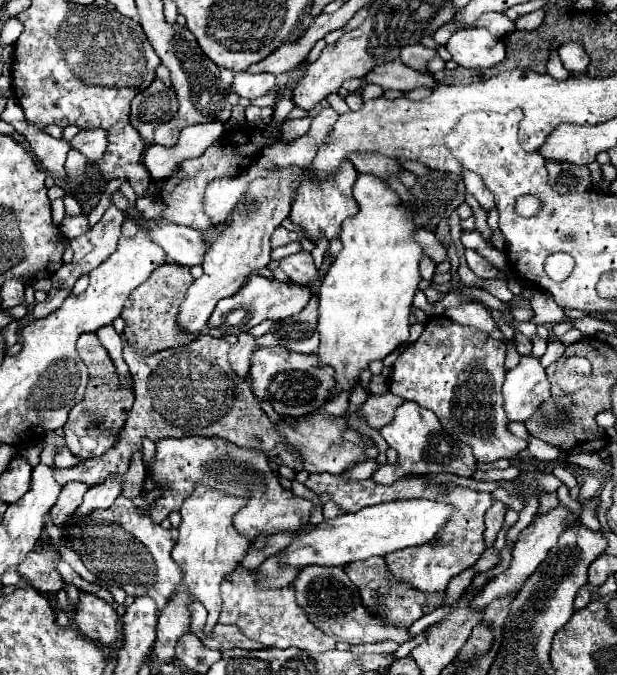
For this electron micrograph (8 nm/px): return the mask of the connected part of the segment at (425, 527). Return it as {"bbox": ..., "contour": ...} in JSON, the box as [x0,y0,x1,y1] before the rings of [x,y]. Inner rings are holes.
{"bbox":[284,498,456,566],"contour":[[[410,498],[410,500],[394,500],[376,506],[362,508],[358,512],[350,512],[344,516],[336,516],[334,520],[326,520],[318,524],[314,530],[300,534],[286,550],[284,564],[290,566],[346,566],[356,560],[366,560],[370,556],[386,556],[390,552],[420,546],[430,540],[444,528],[444,524],[456,514],[456,508],[438,500],[426,498]]]}

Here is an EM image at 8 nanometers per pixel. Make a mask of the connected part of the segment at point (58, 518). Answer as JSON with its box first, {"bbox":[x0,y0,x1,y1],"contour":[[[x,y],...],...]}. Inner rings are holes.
{"bbox":[50,482,90,526],"contour":[[[68,482],[60,496],[58,496],[58,502],[52,506],[50,510],[50,516],[52,516],[52,522],[56,526],[60,526],[68,514],[72,514],[80,504],[82,504],[82,498],[84,498],[84,492],[88,490],[90,486],[88,484],[82,484],[82,482]]]}

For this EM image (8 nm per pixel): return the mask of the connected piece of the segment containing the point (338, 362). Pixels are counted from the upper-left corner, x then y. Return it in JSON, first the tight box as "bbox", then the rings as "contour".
{"bbox":[318,174,424,394],"contour":[[[360,174],[354,182],[354,200],[360,206],[360,214],[344,222],[340,234],[344,248],[330,264],[330,270],[326,272],[318,294],[318,360],[322,366],[328,364],[336,370],[336,390],[332,394],[338,394],[340,390],[350,390],[358,380],[358,374],[368,368],[368,362],[382,360],[394,348],[408,340],[412,298],[418,292],[418,284],[422,280],[418,264],[424,252],[422,246],[414,240],[418,226],[414,224],[410,210],[400,206],[400,196],[384,180],[370,178],[370,174]]]}

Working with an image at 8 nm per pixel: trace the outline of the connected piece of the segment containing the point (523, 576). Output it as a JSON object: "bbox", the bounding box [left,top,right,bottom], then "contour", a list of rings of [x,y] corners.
{"bbox":[470,506,576,612],"contour":[[[558,506],[558,508],[554,508],[554,510],[550,510],[548,514],[544,514],[544,516],[534,516],[534,520],[532,520],[532,524],[526,528],[526,530],[522,530],[522,534],[518,536],[518,542],[516,542],[516,546],[514,546],[514,550],[512,550],[512,562],[510,562],[510,566],[508,566],[508,570],[506,572],[502,572],[502,574],[498,574],[498,576],[494,576],[478,594],[474,594],[472,596],[472,600],[470,600],[470,610],[472,612],[482,612],[490,602],[494,602],[496,598],[506,598],[506,596],[510,596],[510,594],[516,594],[522,586],[524,586],[524,582],[528,580],[528,576],[538,568],[538,564],[544,560],[544,556],[550,552],[550,548],[558,542],[558,536],[560,536],[560,532],[564,530],[564,522],[566,520],[576,520],[564,506]]]}

